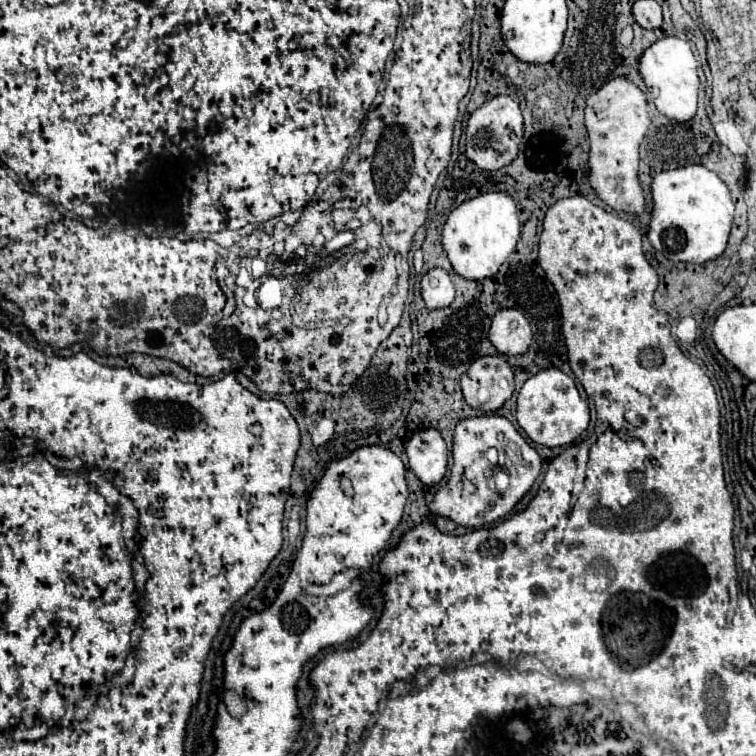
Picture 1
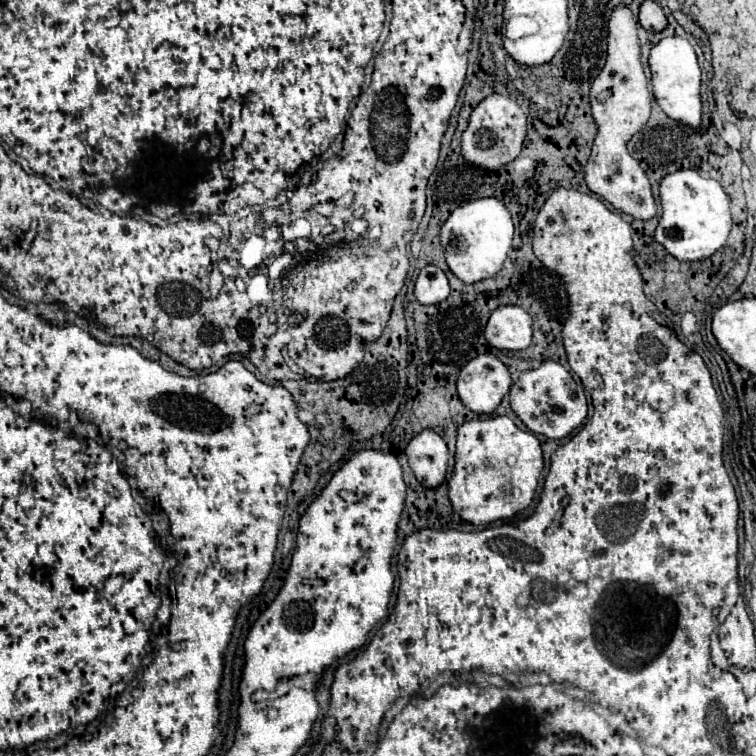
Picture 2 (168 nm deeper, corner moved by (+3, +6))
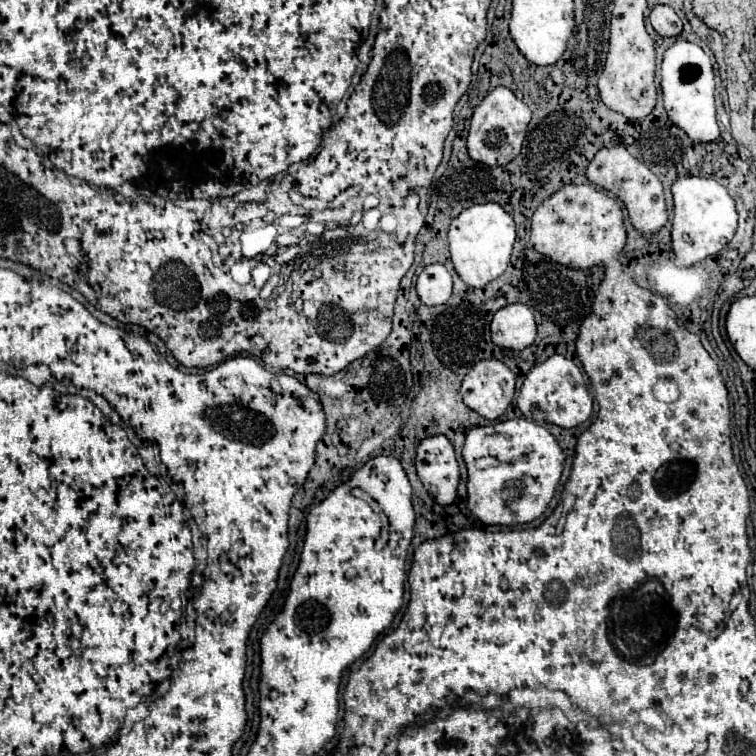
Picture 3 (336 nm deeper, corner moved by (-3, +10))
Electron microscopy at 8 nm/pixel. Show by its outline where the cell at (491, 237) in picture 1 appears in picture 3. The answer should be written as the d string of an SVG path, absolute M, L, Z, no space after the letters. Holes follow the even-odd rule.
M496 202L476 204L464 210L452 220L450 232L450 256L456 274L472 288L484 288L488 282L496 280L508 268L512 246L516 240L516 228L512 216Z

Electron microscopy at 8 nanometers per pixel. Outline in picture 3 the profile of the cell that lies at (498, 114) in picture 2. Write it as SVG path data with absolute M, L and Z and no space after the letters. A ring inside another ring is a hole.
M498 86L494 88L474 110L470 132L466 138L468 154L472 160L488 164L488 166L504 166L520 154L522 142L526 138L526 128L530 122L530 108L514 96L512 90Z

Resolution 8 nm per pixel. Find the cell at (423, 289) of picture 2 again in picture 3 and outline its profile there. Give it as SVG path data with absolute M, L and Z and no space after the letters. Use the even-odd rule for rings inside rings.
M442 264L426 266L416 282L420 302L426 306L444 304L452 294L452 276Z

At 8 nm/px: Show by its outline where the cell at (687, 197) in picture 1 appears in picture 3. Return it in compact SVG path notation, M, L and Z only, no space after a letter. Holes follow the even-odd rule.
M686 176L674 182L674 220L672 220L672 248L676 266L692 266L698 260L718 254L734 236L738 214L728 190L714 178Z

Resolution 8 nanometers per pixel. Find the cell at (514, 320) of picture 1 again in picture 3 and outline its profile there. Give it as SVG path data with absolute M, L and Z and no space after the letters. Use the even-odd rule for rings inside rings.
M510 304L494 314L490 332L496 346L524 350L536 338L536 322L526 304Z

